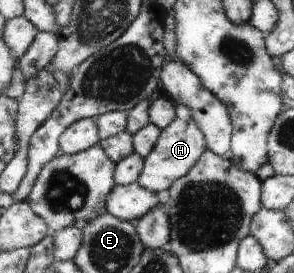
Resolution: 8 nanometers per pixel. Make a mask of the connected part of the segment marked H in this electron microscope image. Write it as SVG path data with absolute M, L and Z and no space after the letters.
M177 100L174 102L176 104L176 120L162 132L156 150L146 159L144 174L140 179L141 185L157 194L167 191L181 178L188 176L193 168L200 164L205 152L209 149L206 133L195 119L194 111Z

